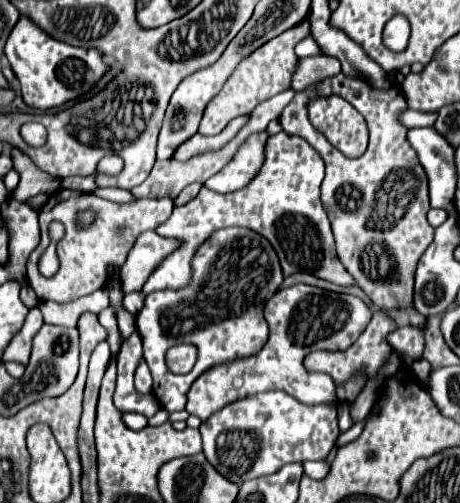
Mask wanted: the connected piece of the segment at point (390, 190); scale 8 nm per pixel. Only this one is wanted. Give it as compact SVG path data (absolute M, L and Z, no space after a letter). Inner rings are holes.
M343 72L329 76L313 86L307 86L301 92L295 92L293 100L287 104L287 108L281 112L279 122L283 126L283 130L287 134L295 134L305 138L325 160L327 172L321 184L321 202L325 206L325 212L331 220L333 226L333 234L335 234L335 242L337 242L337 254L341 264L345 266L345 270L357 280L359 288L381 308L405 308L413 304L413 276L415 276L415 266L421 258L421 254L427 250L427 246L433 242L433 226L427 222L427 212L429 212L429 188L427 188L427 174L417 158L417 152L411 148L411 144L407 142L407 128L399 122L399 116L407 110L407 102L405 96L401 94L401 88L397 82L391 84L391 90L377 90L373 86L369 86L369 82L361 80L361 78L349 78ZM325 96L341 96L345 98L353 108L357 108L359 114L363 114L367 128L369 128L369 148L365 150L363 156L359 158L347 158L343 156L343 152L339 152L319 130L315 130L309 122L309 114L307 114L307 106L311 100L315 98L325 98ZM405 186L417 186L413 200L407 204L407 212L403 212L403 216L399 218L399 206L403 206L401 202L405 202ZM369 244L383 244L389 254L391 254L391 272L385 278L377 278L371 280L363 270L361 270L361 254Z

